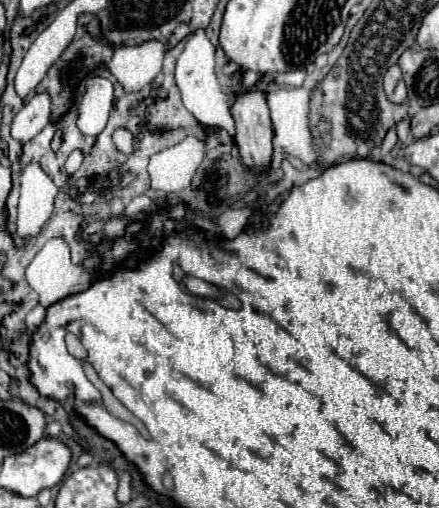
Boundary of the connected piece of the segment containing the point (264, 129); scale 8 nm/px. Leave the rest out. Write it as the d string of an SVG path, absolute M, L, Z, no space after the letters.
M244 91L234 97L230 113L236 125L236 145L242 161L262 171L272 159L272 121L262 91Z

